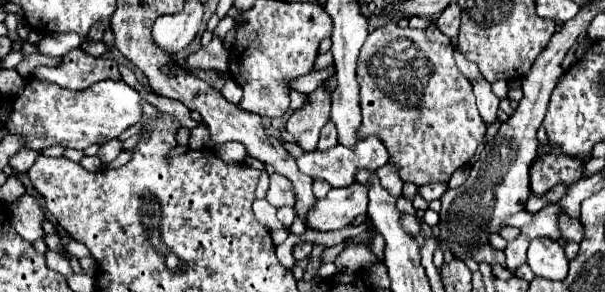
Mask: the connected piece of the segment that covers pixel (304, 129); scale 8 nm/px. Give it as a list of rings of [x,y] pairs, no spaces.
[[[322,84],[316,92],[308,94],[308,102],[286,120],[286,130],[296,136],[302,150],[310,152],[316,150],[320,130],[328,120],[330,120],[330,92],[326,92]]]

